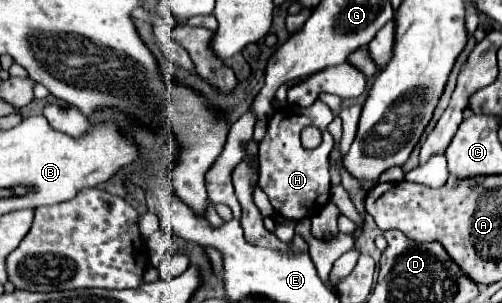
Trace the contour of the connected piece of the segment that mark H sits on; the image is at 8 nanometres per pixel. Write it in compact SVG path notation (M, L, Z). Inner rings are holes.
M316 100L312 106L284 106L272 114L268 122L268 132L260 142L260 180L258 186L268 194L272 208L288 220L312 218L330 200L330 150L334 140L326 130L334 120L330 108ZM306 126L316 126L322 132L322 144L318 148L304 148L300 142L300 132Z

